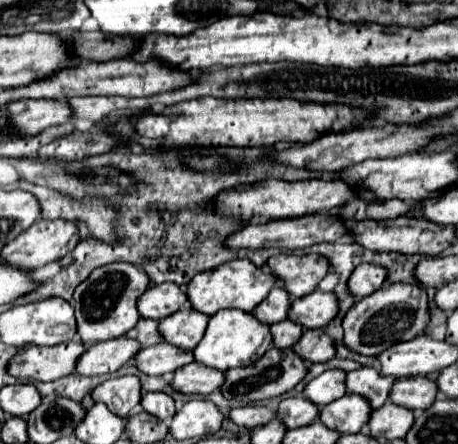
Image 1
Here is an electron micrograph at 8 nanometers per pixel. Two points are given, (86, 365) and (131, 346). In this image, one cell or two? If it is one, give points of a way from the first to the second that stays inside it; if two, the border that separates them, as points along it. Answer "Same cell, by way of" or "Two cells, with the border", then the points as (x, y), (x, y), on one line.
Same cell, by way of (104, 360)

